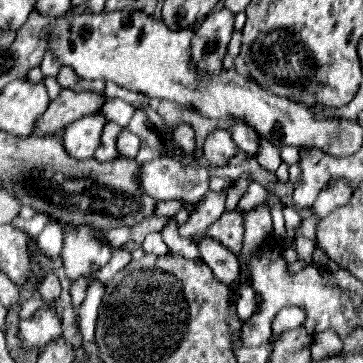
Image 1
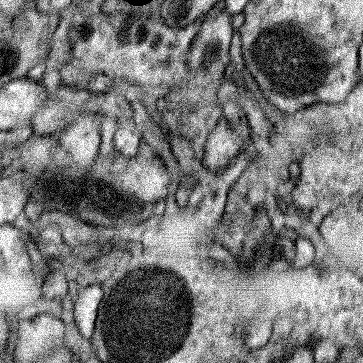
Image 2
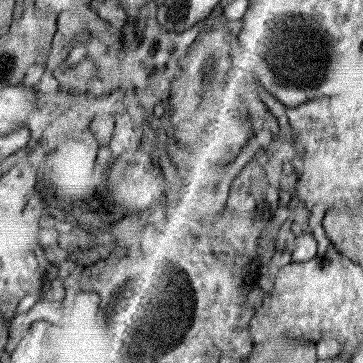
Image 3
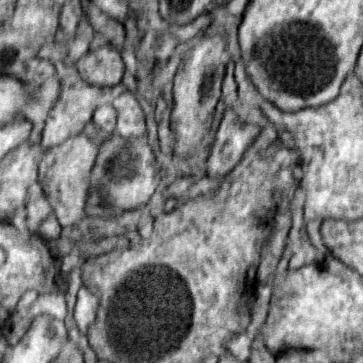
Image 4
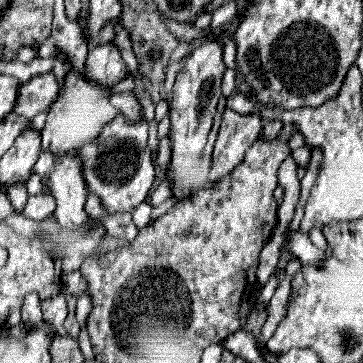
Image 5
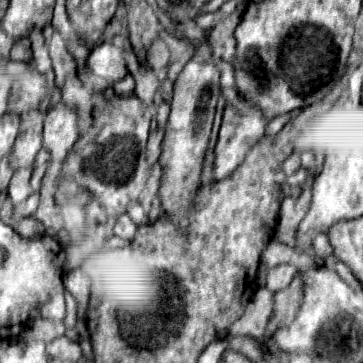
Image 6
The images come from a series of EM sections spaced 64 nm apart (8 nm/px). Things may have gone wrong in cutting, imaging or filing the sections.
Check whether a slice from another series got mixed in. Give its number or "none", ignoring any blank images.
none

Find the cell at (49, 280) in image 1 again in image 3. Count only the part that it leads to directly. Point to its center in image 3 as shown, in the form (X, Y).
(56, 291)

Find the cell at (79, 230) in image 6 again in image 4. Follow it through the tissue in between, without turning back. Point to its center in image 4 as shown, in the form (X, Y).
(65, 174)

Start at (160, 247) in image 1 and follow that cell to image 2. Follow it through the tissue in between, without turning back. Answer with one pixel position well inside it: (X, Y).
(153, 237)

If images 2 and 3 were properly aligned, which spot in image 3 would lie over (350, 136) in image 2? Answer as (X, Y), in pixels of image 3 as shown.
(352, 130)

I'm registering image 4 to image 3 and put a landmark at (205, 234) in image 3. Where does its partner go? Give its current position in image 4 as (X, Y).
(203, 240)

